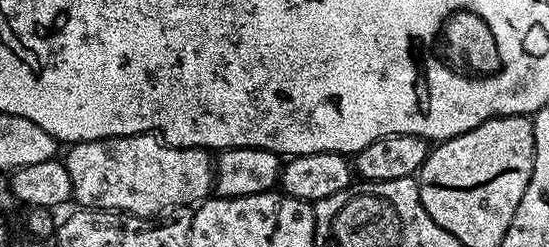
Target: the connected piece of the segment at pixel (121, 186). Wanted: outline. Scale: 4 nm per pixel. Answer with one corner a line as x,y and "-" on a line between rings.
154,133
76,143
67,151
64,162
74,190
72,199
82,209
158,215
169,207
205,200
216,178
212,155
206,152
209,150
201,146
172,147

